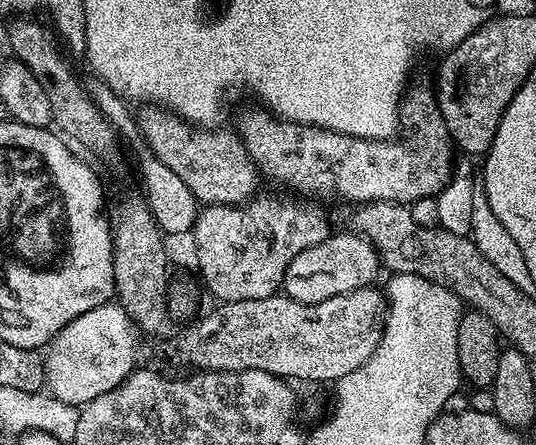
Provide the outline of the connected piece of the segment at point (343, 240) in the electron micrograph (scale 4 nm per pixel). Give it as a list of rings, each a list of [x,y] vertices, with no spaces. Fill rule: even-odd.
[[[335,231],[326,236],[324,242],[308,246],[288,266],[282,279],[281,291],[296,302],[311,304],[324,302],[324,298],[336,298],[336,294],[348,294],[357,288],[365,288],[375,283],[374,275],[380,272],[380,261],[376,250],[363,236],[356,232]]]

